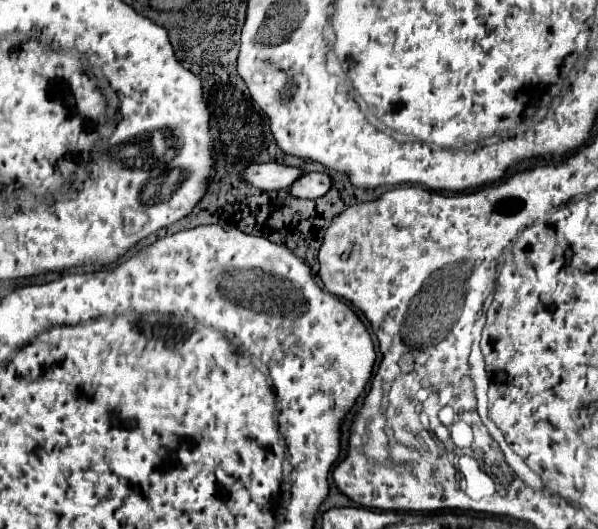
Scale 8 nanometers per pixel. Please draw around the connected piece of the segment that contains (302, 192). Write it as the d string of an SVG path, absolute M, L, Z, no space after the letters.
M310 172L310 174L302 174L302 176L290 186L290 194L292 194L294 198L314 200L314 198L324 196L330 186L332 186L330 176L320 174L320 172Z

